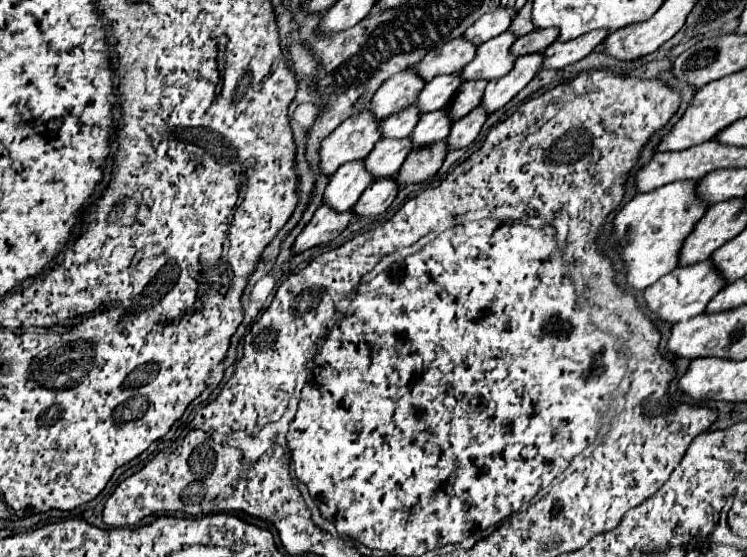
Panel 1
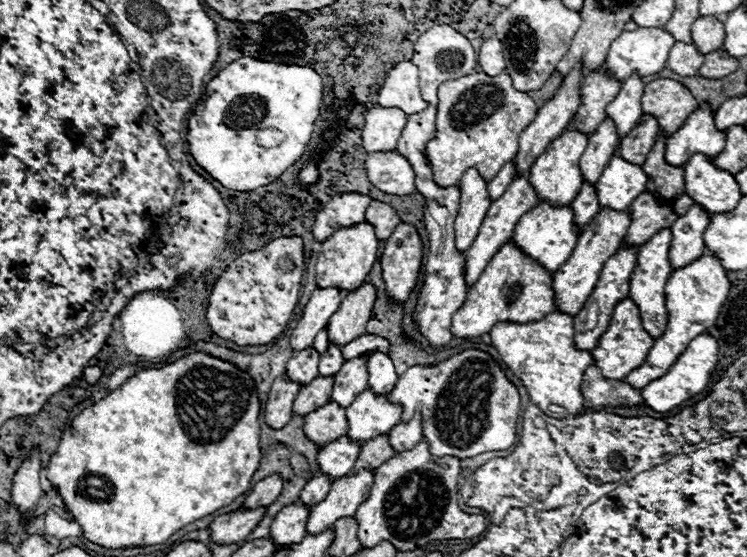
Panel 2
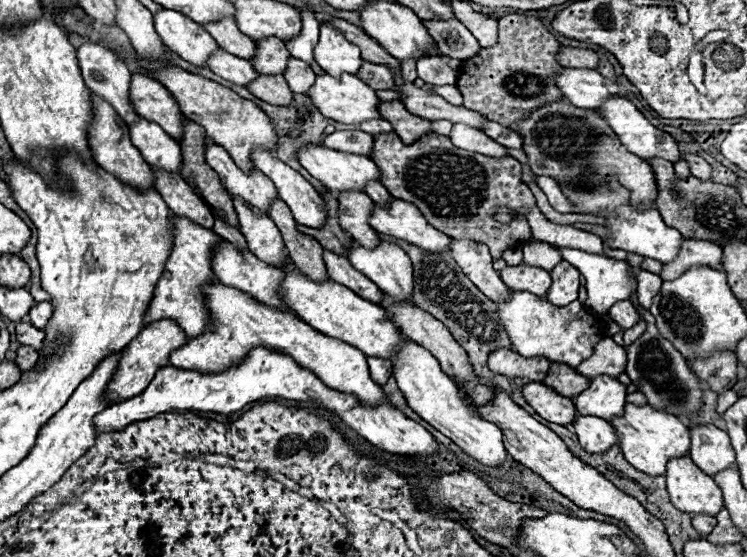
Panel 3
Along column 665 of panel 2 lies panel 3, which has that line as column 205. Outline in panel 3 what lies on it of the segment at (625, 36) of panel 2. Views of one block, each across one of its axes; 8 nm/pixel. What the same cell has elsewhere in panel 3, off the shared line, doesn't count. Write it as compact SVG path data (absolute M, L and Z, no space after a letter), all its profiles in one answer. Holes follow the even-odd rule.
M160 10L154 14L154 26L168 50L194 66L206 66L208 58L220 50L218 42L200 24L176 10Z

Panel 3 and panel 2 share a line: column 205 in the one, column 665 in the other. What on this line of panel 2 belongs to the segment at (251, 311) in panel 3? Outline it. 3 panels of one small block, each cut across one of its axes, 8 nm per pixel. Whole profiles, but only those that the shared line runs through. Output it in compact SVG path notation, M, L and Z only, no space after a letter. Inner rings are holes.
M704 254L696 262L674 270L668 284L666 284L668 328L650 348L646 362L626 376L626 382L632 388L642 390L644 386L648 386L658 376L664 376L664 372L670 370L670 366L678 360L678 356L686 350L686 346L696 336L704 334L716 322L716 318L718 318L726 298L728 298L728 292L730 292L730 280L728 280L726 270L722 268L718 256L714 256L714 254Z

